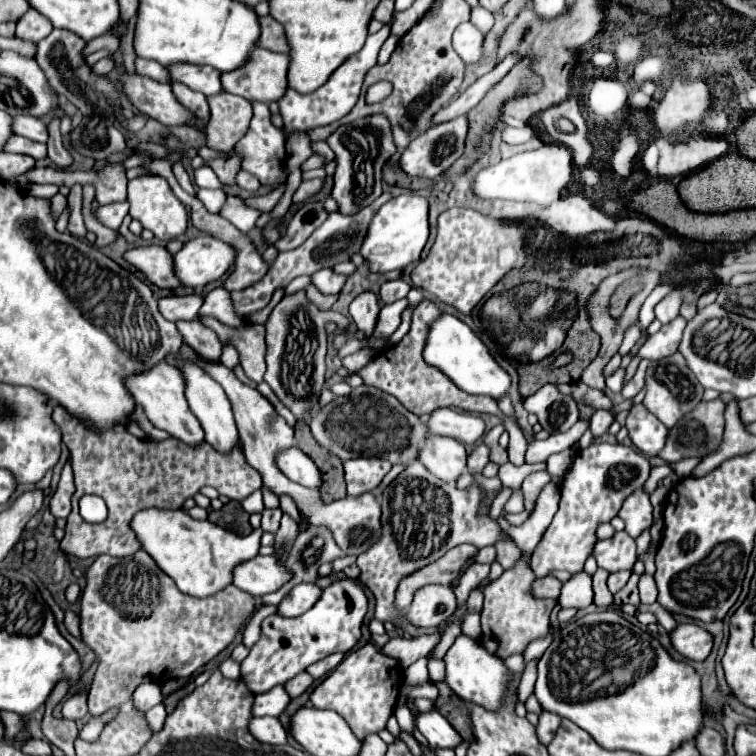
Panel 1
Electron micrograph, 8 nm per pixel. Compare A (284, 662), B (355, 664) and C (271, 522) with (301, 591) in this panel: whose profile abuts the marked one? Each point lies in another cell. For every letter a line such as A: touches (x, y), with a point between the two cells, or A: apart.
A: touches (304, 612)
B: apart
C: apart

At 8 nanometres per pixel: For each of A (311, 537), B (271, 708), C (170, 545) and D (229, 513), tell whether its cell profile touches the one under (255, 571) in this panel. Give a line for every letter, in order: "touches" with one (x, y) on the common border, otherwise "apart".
A: touches (283, 583)
B: apart
C: touches (237, 564)
D: apart

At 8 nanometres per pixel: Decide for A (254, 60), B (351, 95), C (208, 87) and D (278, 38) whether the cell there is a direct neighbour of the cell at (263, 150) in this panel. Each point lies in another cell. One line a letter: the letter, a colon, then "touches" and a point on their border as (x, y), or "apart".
A: touches (260, 101)
B: touches (283, 134)
C: apart
D: apart

